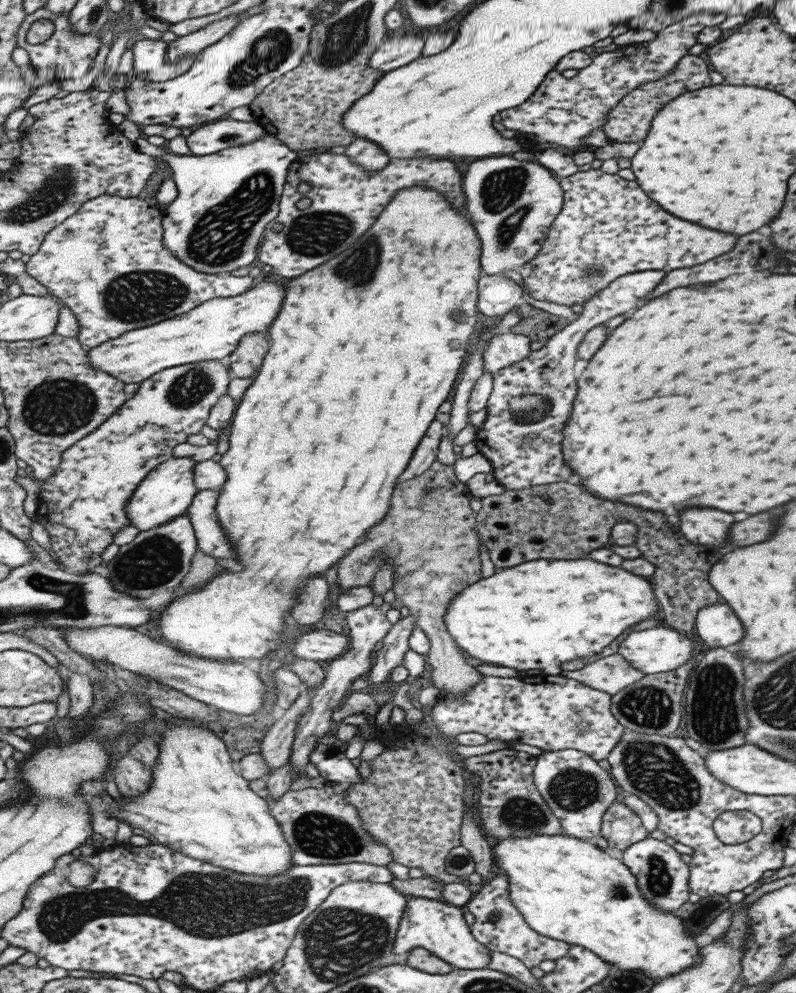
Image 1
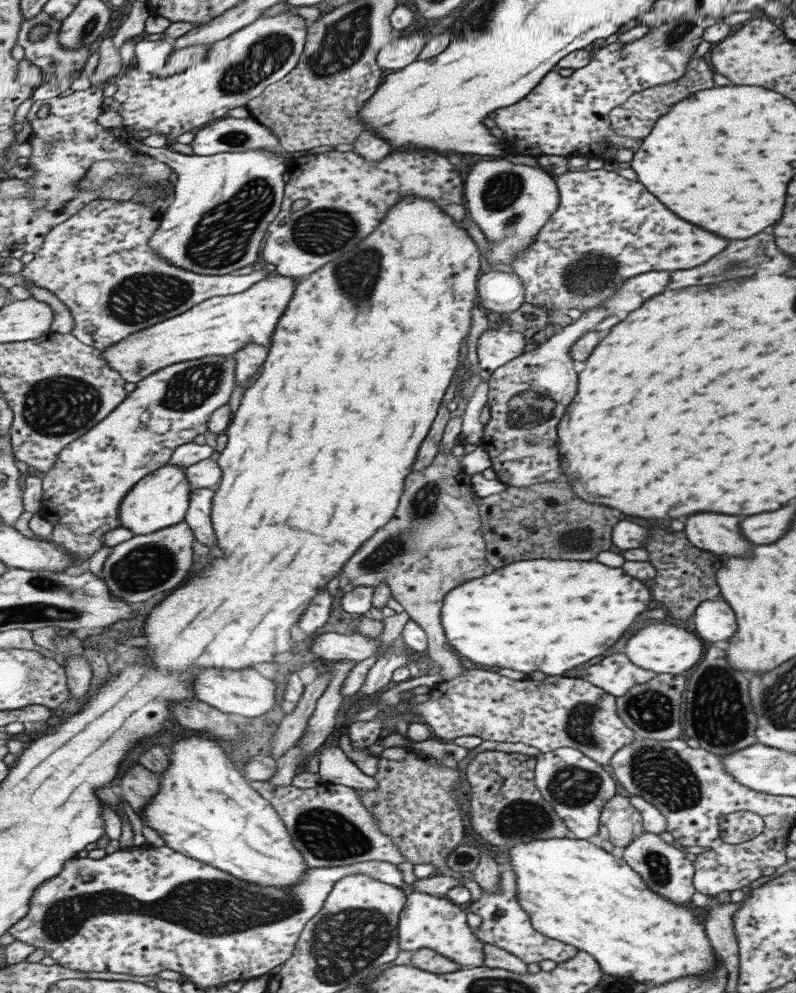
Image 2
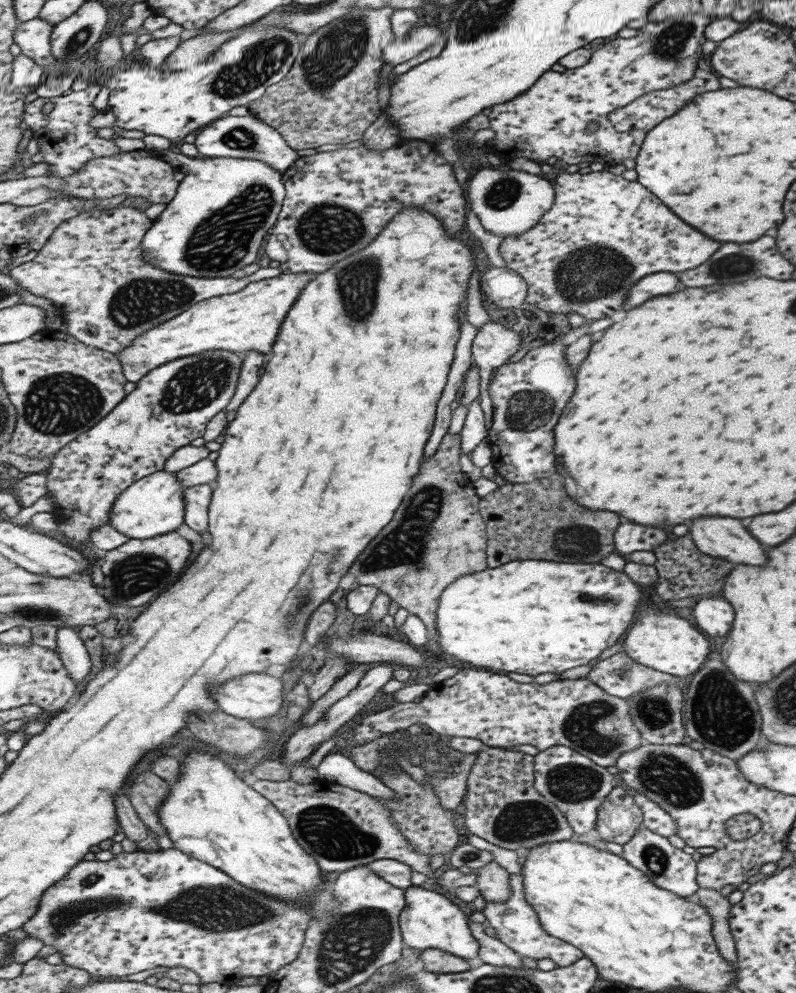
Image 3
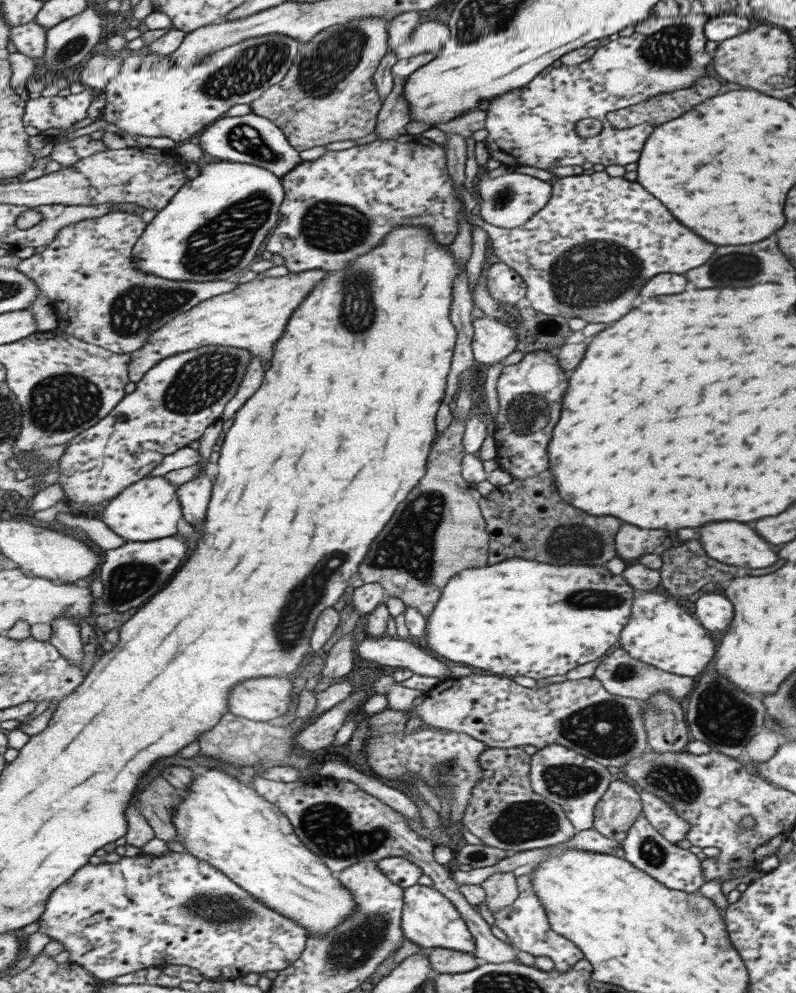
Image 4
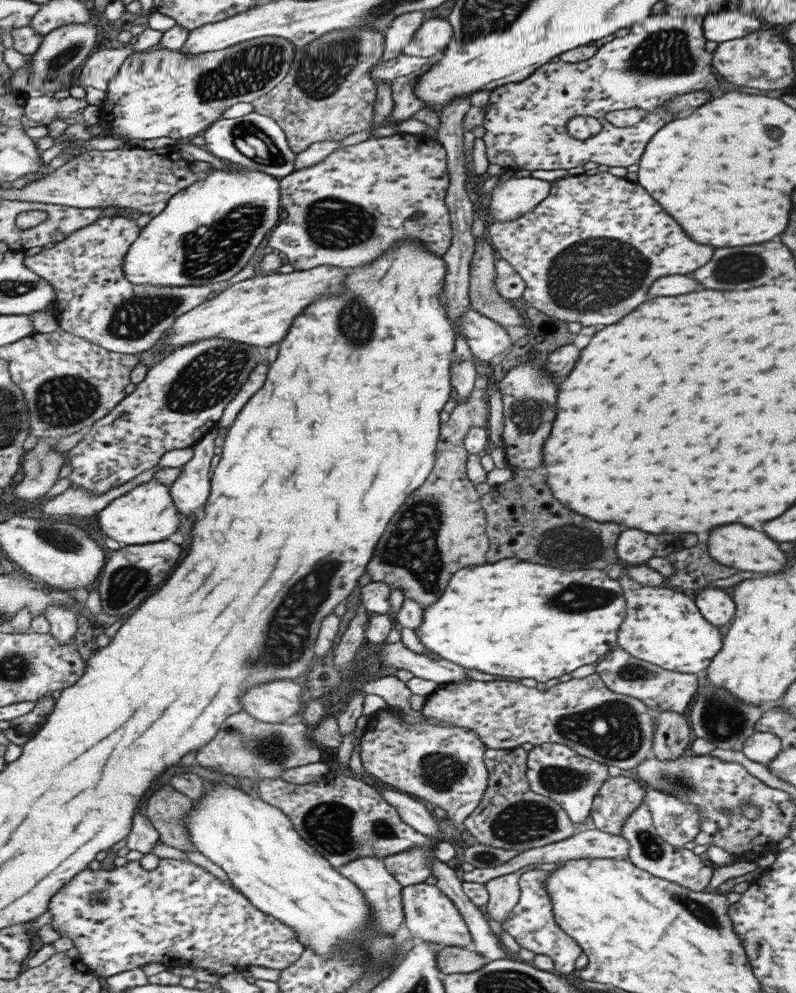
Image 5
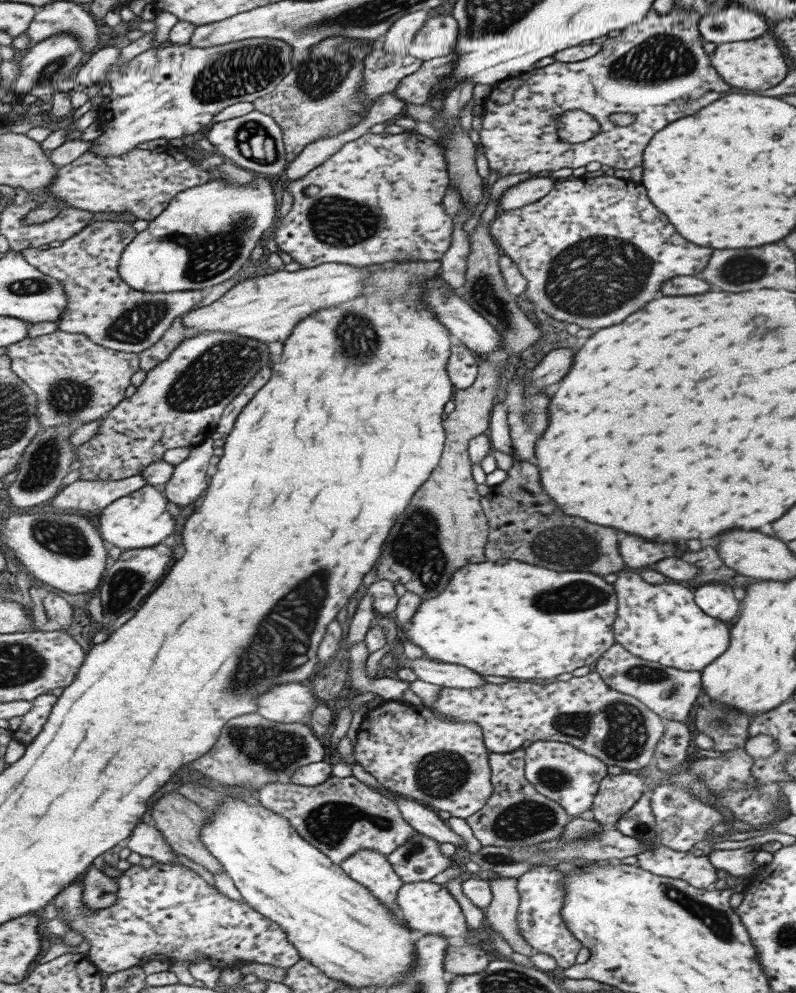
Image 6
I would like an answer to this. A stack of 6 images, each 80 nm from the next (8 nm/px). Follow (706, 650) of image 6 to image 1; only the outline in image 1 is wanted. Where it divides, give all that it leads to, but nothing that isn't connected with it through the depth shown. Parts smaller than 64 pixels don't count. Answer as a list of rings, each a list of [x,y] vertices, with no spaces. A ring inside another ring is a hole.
[[[669,626],[630,631],[617,646],[616,653],[622,656],[635,670],[643,674],[662,672],[667,674],[692,657],[693,639],[671,629]]]

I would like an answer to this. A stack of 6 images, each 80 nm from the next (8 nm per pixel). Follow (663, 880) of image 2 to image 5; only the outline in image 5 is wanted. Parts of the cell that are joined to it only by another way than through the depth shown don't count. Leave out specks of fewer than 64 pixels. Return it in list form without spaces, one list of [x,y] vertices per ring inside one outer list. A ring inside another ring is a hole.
[[[643,802],[628,816],[626,823],[621,827],[619,840],[628,849],[629,862],[651,876],[674,882],[693,892],[703,891],[711,878],[713,868],[703,863],[703,860],[689,848],[675,848],[661,840]]]

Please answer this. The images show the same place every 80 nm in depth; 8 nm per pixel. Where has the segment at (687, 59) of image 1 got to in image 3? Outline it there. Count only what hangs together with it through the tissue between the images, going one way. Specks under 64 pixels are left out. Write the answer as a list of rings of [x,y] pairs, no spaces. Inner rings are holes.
[[[695,70],[693,78],[691,80],[683,81],[682,83],[671,86],[671,88],[664,88],[659,90],[652,90],[645,94],[639,95],[634,98],[629,104],[622,106],[621,108],[613,109],[606,115],[608,125],[613,127],[617,132],[629,132],[631,130],[644,130],[646,133],[651,130],[655,124],[661,122],[663,118],[671,116],[673,112],[677,112],[683,104],[687,104],[695,94],[701,94],[701,92],[709,92],[709,90],[717,90],[719,84],[717,84],[717,78],[709,72],[703,72],[703,70]]]

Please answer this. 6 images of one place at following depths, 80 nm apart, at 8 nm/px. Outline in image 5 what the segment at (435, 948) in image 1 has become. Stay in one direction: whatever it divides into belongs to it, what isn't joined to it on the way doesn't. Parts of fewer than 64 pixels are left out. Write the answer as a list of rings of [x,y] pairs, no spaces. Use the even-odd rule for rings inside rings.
[[[425,882],[404,887],[404,920],[411,936],[445,947],[472,947],[474,940],[468,924],[457,905],[436,884]]]

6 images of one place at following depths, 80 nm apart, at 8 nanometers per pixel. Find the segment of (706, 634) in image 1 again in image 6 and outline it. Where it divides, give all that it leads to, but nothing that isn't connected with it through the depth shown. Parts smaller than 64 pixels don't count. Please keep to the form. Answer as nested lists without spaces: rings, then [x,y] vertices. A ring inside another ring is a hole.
[[[724,582],[699,585],[693,588],[695,604],[707,616],[733,621],[739,610],[739,601],[733,595],[733,588]]]

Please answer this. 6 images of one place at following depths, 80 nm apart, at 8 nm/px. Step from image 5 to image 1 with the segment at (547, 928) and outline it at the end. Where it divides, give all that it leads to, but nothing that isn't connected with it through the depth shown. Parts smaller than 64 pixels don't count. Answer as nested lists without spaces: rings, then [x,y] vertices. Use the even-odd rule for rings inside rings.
[[[497,873],[493,880],[483,885],[474,895],[466,910],[474,915],[475,922],[471,925],[472,933],[491,951],[505,952],[522,960],[529,968],[535,968],[542,960],[557,960],[565,956],[571,947],[562,940],[553,940],[533,930],[525,917],[512,903],[508,874]]]

